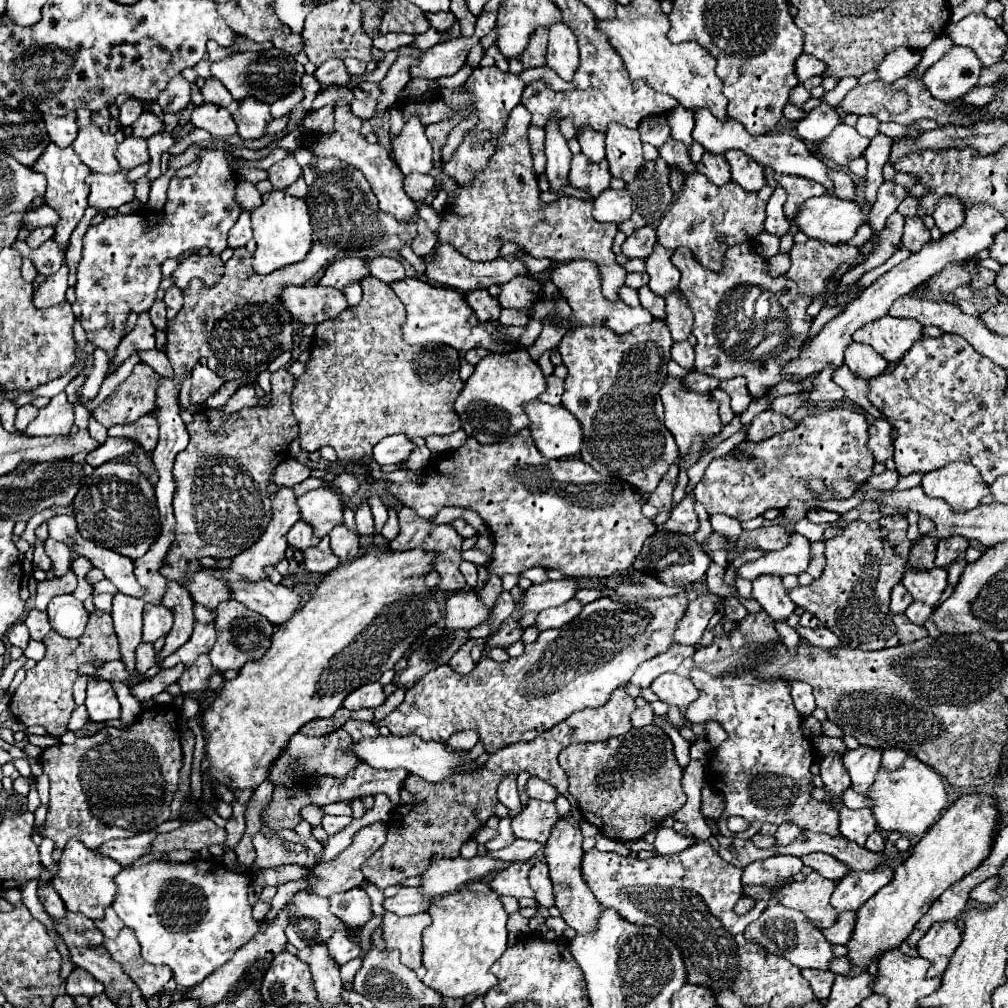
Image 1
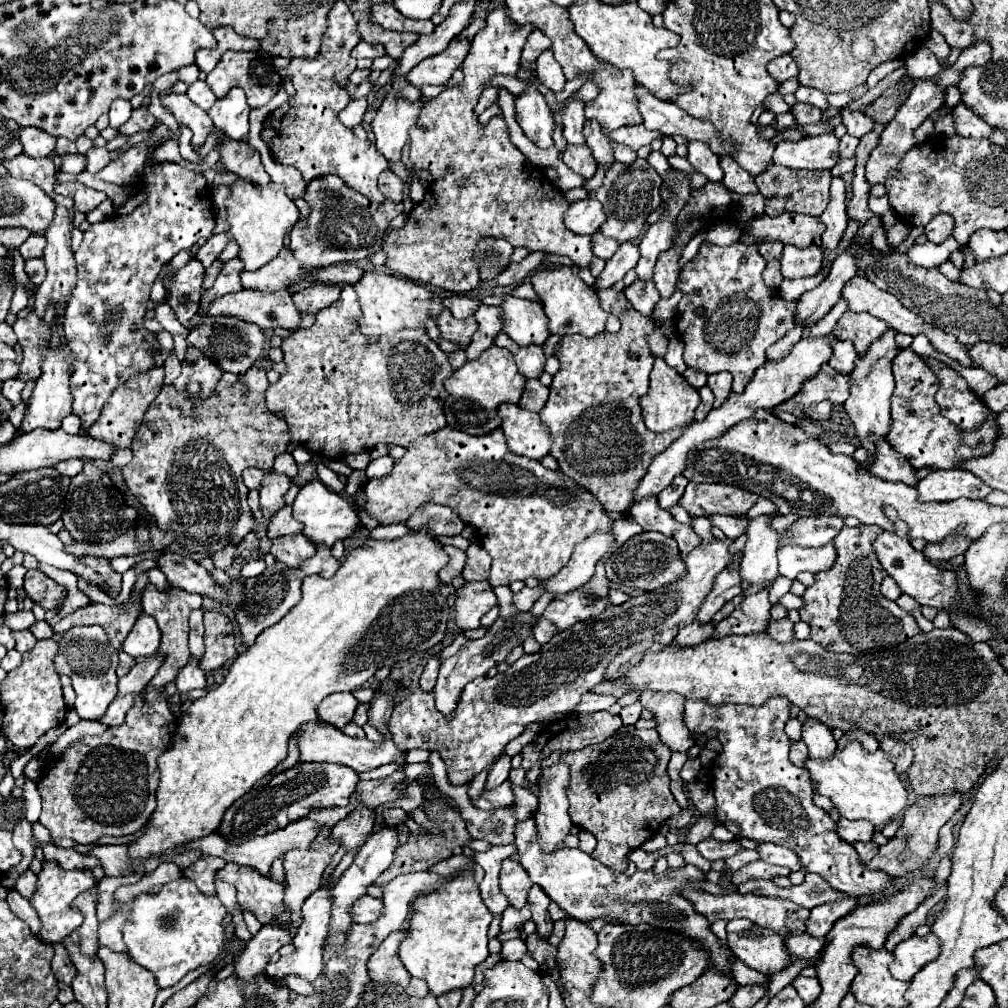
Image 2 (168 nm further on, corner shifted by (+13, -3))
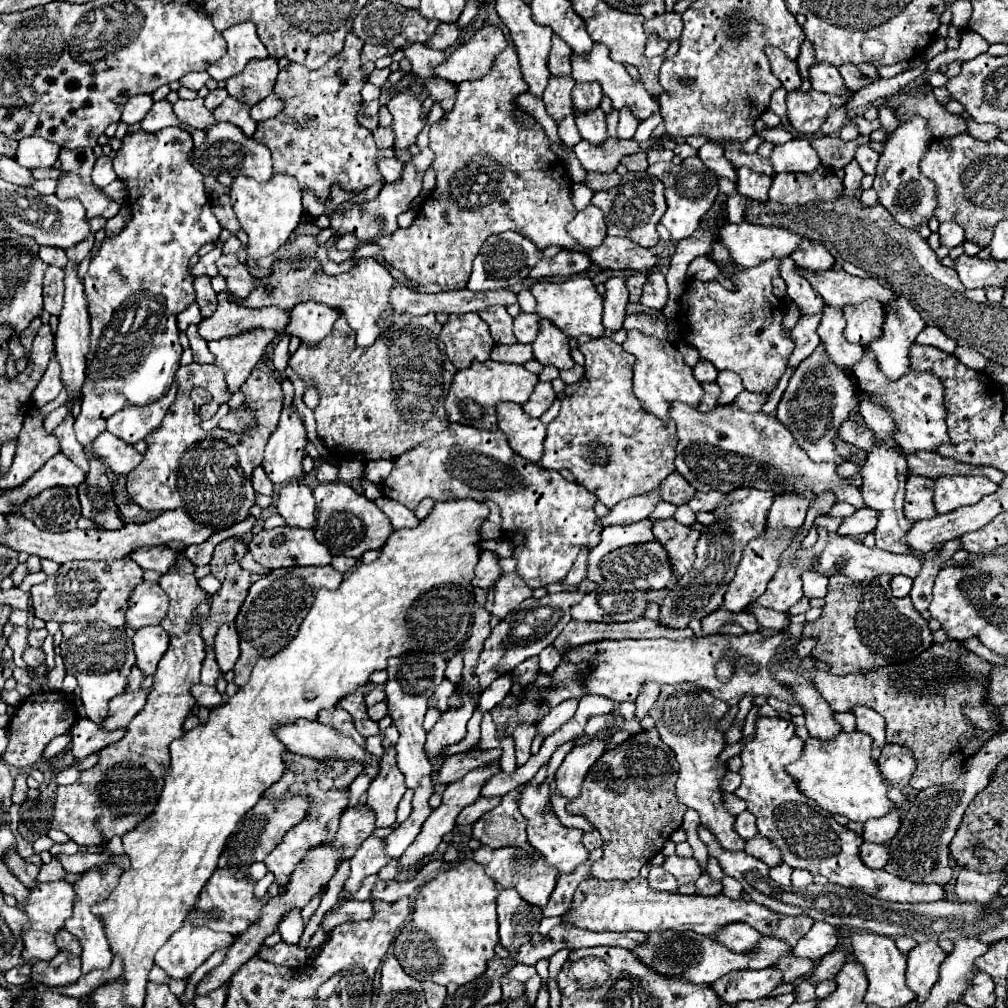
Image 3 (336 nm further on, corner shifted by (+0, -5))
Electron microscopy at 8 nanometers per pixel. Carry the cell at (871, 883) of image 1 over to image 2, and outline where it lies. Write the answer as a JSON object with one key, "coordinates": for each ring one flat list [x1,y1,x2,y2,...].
{"coordinates":[[845,896,843,900,835,900,835,902,815,906,811,910,809,920,807,920,807,932,811,936,825,936,833,928,835,920,849,914,855,906,857,906,855,896]]}

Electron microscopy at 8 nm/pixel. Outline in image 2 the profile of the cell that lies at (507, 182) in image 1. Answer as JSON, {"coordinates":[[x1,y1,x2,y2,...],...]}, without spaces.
{"coordinates":[[501,4,487,16,485,28,481,28,473,42,471,50,463,62,463,86,447,88,437,98,429,102,421,110,415,130,411,130,409,156,415,168,431,172,435,184,427,188,425,200,419,202,407,216,407,222,401,230,393,230,385,242,383,252,387,254,385,266,403,278,411,278,421,284,433,284,441,290,451,292,467,292,479,286,479,268,475,264,475,248,483,238,503,238,513,246,525,246,529,252,545,252,545,254,561,254,573,260,577,268,589,268,591,264,591,238,579,236,565,228,563,216,569,208,565,196,555,190,549,182,537,182,537,168,519,152,519,148,511,142,507,122,503,116,491,118,485,128,477,124,477,116,473,108,477,104,477,96,481,94,481,84,495,74,517,74,519,56,523,44,537,26,535,24,517,24,511,20,507,6]]}

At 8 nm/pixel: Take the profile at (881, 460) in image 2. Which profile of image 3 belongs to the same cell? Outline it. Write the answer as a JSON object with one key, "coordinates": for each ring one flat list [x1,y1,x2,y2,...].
{"coordinates":[[910,472,908,482,906,482,904,516,912,522,938,516,934,502,932,502,932,494,934,494,934,480,924,478,924,476,916,476]]}

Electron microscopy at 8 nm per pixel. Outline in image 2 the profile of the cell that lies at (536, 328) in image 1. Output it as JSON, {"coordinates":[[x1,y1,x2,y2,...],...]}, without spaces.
{"coordinates":[[535,344,521,346,513,356,515,356,519,372,525,378,539,378,541,376,543,366,545,366,545,354,539,346,535,346]]}

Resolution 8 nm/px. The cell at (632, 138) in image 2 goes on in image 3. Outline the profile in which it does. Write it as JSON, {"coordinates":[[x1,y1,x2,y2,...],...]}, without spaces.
{"coordinates":[[608,138,604,144,592,146,590,142,580,140,574,146,574,152,576,152,580,164,584,166,584,170,608,174,608,172,616,170,616,166,620,164,620,160,624,156,638,152,638,142,620,140,620,138]]}

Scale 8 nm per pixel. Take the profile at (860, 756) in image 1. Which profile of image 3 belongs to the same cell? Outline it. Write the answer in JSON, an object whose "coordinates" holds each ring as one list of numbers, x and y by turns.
{"coordinates":[[854,706,850,712,856,716,856,726,872,736,872,740,874,740,872,742,872,758,876,760,882,752,882,746,886,744,884,742,884,726,886,726,884,718,866,706]]}

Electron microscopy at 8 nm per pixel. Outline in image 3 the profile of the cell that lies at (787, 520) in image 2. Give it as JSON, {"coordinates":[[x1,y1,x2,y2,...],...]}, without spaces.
{"coordinates":[[837,502,829,513,826,514,827,517,849,517,856,511,851,504,847,502]]}

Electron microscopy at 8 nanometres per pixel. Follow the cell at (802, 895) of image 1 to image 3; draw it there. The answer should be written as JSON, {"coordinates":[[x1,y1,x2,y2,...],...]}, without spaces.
{"coordinates":[[588,876,574,892,572,906,562,916,562,924,566,926,578,926,592,932,624,932,624,930,638,930,638,932,684,932,692,930,698,934,712,934,714,930,720,930,726,924,732,922,746,922,752,928,756,928,760,934,776,936,786,940,790,946,796,946,796,942,808,934,814,920,808,916,782,916,778,912,772,912,756,902,744,902,744,900,730,900,728,896,678,896,670,892,660,892,648,886,646,878,634,878,630,882,624,880,598,880,594,876]]}

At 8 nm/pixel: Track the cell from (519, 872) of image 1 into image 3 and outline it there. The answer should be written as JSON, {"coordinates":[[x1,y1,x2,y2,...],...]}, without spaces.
{"coordinates":[[530,844,524,848,488,848,488,846,480,846,478,850,472,852,474,862,484,867,486,874,494,878,502,888,516,888,516,892,528,902,543,908,548,904,548,898,556,886,556,878,558,878,558,870,552,866,546,866,542,854,538,850,534,850]]}

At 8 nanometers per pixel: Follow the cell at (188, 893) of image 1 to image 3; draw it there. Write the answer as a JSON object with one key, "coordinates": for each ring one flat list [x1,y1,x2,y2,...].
{"coordinates":[[184,920,182,928,168,938,156,952,156,964,174,980,188,978,200,964,204,964,218,948,232,946,234,938,212,932,210,928,194,928]]}

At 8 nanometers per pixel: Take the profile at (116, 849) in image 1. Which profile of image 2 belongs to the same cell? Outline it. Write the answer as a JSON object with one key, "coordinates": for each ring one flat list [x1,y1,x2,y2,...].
{"coordinates":[[33,839,34,847,40,847,45,854,45,862,53,860,59,862,63,868,95,868,99,866,99,860,91,854,79,854,73,848,55,848,53,844,41,843]]}

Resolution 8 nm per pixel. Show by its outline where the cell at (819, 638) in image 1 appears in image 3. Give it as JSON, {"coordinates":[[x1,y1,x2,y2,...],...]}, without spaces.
{"coordinates":[[750,604,748,608,746,608,748,612,752,612,754,616,756,616,756,620,758,620,758,624,762,626,762,628,774,628,774,630,782,630,784,628,784,614,780,614,780,612,774,612,772,608,762,608,762,606,756,606,756,604]]}

